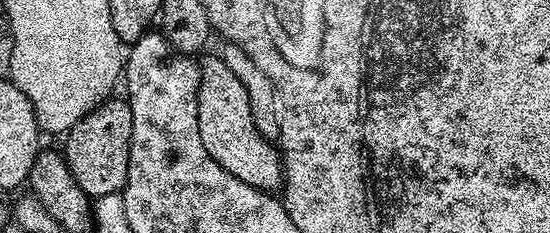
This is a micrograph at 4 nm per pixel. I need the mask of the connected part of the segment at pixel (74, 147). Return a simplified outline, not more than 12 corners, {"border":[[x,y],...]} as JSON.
{"border":[[107,99],[62,146],[78,187],[111,197],[128,183],[132,116]]}

